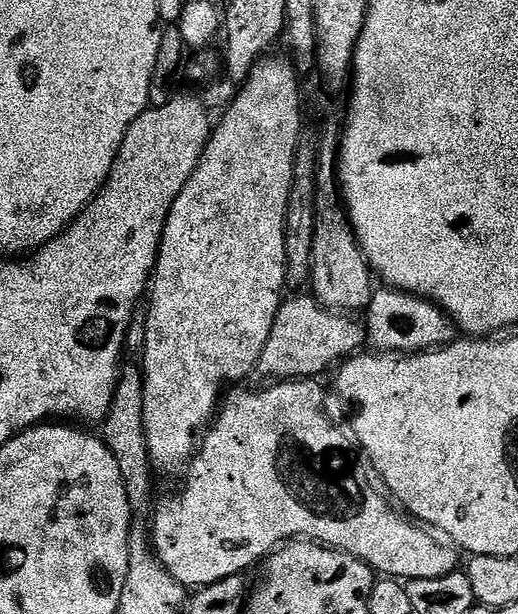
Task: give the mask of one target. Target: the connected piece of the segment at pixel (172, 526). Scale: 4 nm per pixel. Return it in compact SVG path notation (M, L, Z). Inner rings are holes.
M278 380L273 384L267 385L270 387L267 390L260 391L259 394L253 394L250 390L238 390L242 388L234 388L231 389L234 390L231 394L229 391L221 399L216 411L216 417L211 421L208 429L205 431L204 437L201 439L200 445L197 447L194 457L188 463L188 469L185 471L185 474L187 473L186 487L179 494L172 495L171 498L159 497L152 510L152 549L154 557L158 559L158 563L181 586L201 588L211 586L220 580L231 578L237 574L245 575L247 573L246 569L249 566L256 565L258 561L259 565L263 560L269 558L279 546L291 540L309 540L329 549L351 554L352 557L359 558L361 562L366 563L371 570L377 572L379 575L399 580L439 578L445 574L455 573L459 569L458 557L460 557L460 554L453 545L439 540L429 529L423 528L417 521L407 517L405 513L399 512L392 505L391 499L377 485L374 487L370 483L371 475L369 473L366 475L362 471L362 466L358 463L359 455L357 453L354 455L346 447L345 436L330 423L329 416L322 411L322 390L317 386L318 384L314 380Z

